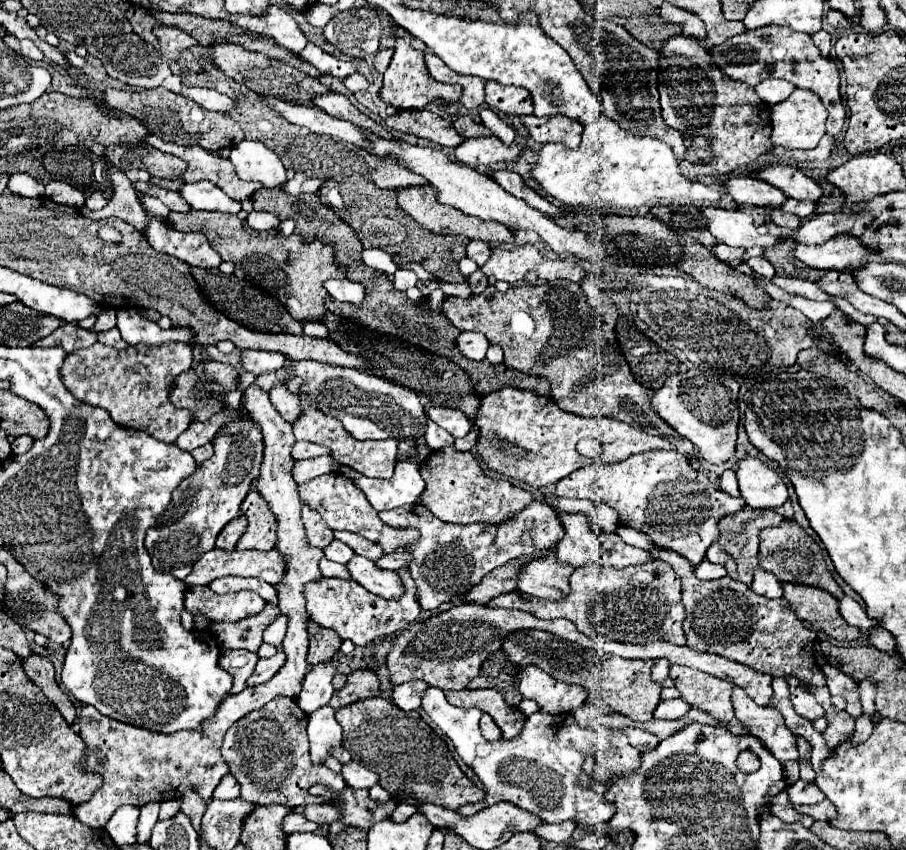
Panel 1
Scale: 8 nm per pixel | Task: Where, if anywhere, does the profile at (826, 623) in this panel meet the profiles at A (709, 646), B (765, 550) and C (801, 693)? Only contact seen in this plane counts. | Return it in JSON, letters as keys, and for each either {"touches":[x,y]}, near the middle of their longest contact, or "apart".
{"A":{"touches":[793,609]},"B":{"touches":[813,586]},"C":"apart"}

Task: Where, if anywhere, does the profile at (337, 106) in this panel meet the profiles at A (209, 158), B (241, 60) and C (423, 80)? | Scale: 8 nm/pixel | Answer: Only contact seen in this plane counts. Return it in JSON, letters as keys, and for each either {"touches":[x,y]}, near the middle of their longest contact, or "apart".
{"A":"apart","B":{"touches":[318,95]},"C":"apart"}

